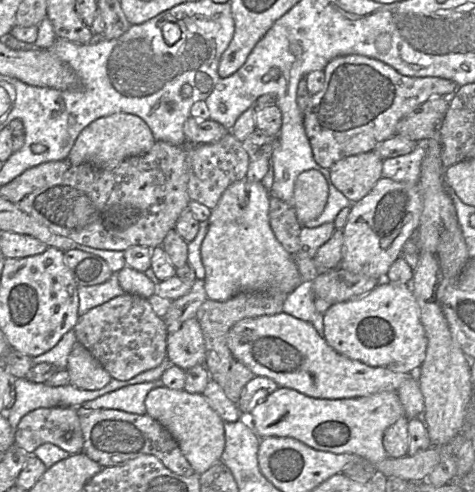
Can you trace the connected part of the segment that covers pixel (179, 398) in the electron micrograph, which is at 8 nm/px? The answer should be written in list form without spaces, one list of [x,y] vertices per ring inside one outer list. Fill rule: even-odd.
[[[155,388],[148,393],[145,407],[146,414],[157,420],[177,441],[194,474],[200,476],[220,461],[225,447],[225,422],[202,394],[192,394],[184,389]]]

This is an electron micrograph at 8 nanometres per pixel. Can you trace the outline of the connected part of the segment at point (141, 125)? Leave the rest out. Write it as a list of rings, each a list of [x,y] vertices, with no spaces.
[[[115,113],[101,117],[84,128],[67,159],[73,165],[89,164],[101,169],[112,169],[127,158],[149,152],[155,142],[149,126],[142,118],[128,113]]]

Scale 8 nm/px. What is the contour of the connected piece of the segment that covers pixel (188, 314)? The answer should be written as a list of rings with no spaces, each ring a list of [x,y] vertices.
[[[196,279],[191,290],[184,296],[173,300],[163,317],[168,333],[176,332],[188,319],[196,318],[199,307],[208,299],[204,281]]]

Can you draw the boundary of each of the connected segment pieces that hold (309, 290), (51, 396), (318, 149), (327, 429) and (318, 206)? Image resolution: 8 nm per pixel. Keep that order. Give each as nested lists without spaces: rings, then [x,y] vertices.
[[[302,281],[301,284],[286,297],[283,312],[309,322],[318,334],[323,337],[323,314],[317,311],[315,300],[312,282]]]
[[[167,357],[157,367],[144,371],[130,380],[120,381],[120,380],[112,379],[105,387],[99,390],[93,390],[93,391],[80,389],[72,384],[59,386],[59,387],[52,387],[50,385],[47,385],[46,383],[31,382],[26,378],[13,379],[13,386],[16,390],[16,401],[14,403],[14,406],[6,412],[6,416],[12,428],[16,430],[22,417],[33,410],[36,410],[38,408],[50,408],[50,407],[58,407],[58,406],[80,407],[82,406],[83,403],[87,401],[94,400],[100,396],[103,396],[104,394],[110,393],[117,389],[134,385],[134,384],[159,380],[162,374],[172,365],[173,363]]]
[[[357,54],[333,58],[323,71],[323,87],[310,96],[308,106],[303,112],[303,126],[314,160],[326,169],[342,158],[373,151],[380,142],[396,134],[398,121],[418,105],[432,97],[450,97],[458,88],[458,85],[449,79],[405,76],[380,60]]]
[[[278,387],[268,395],[258,397],[247,421],[260,439],[291,437],[316,450],[356,454],[376,465],[388,457],[383,446],[384,432],[402,416],[404,409],[397,391],[382,391],[356,398],[320,399],[292,388]]]
[[[309,169],[298,175],[294,185],[293,207],[302,225],[321,215],[328,194],[327,181],[319,171]]]

